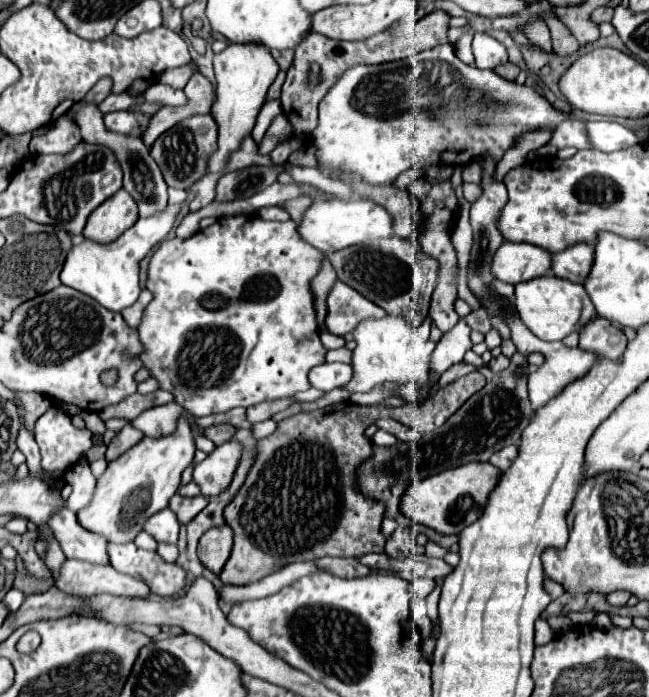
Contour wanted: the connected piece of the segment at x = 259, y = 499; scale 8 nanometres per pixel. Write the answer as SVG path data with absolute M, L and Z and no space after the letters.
M340 402L332 408L300 412L278 422L278 428L268 438L256 444L256 460L248 470L240 492L224 508L224 520L234 530L232 554L220 572L224 584L246 586L276 572L288 562L316 560L322 556L364 556L384 552L386 536L380 530L384 504L366 496L358 486L358 468L372 456L372 442L364 436L368 424L378 418L400 420L400 408L390 406L360 406Z

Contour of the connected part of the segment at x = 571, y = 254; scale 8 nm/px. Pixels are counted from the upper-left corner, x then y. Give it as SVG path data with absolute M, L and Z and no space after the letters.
M588 244L570 246L560 254L552 256L552 272L558 278L582 284L588 278L588 272L592 270L592 252L594 248Z

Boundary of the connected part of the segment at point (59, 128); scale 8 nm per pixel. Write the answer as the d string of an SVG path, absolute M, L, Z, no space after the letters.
M66 116L58 118L58 122L50 128L48 134L32 138L30 142L30 154L68 154L76 144L80 144L82 136L74 122L70 122Z

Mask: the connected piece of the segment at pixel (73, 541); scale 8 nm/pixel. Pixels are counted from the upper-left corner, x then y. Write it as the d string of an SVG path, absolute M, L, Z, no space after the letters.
M62 508L56 516L52 516L50 526L66 556L82 558L94 564L108 564L108 556L104 548L106 540L82 528L76 520L76 514L72 514L68 508Z

